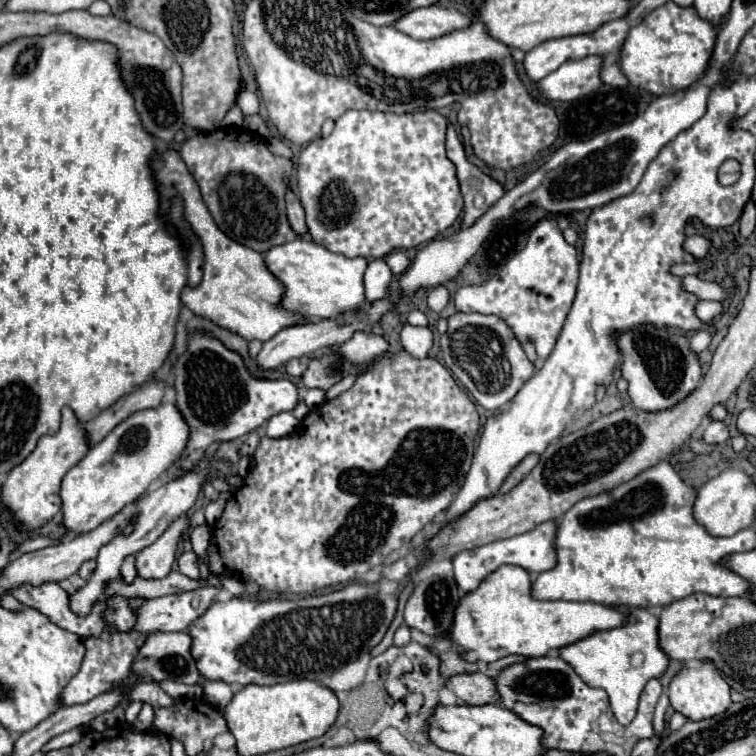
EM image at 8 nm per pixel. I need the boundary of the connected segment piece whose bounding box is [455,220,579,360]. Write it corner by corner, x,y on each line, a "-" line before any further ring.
541,220
525,244
525,248
515,254
487,284
463,286
457,290
455,306
459,312
479,312
501,316
519,342
533,338
537,356
545,360
563,328
569,308
575,298
579,276
577,252
565,242
555,220

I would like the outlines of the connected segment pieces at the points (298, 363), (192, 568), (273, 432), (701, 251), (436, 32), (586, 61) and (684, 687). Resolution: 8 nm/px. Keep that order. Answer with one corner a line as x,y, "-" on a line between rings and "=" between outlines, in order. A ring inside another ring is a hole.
309,356
289,360
289,362
285,364
285,370
287,370
287,374
291,374
291,376
301,376
301,374
305,372
305,368
307,368
307,362
309,362
=
183,552
177,558
179,572
189,576
189,578
199,578
199,568
197,568
197,554
195,552
=
279,412
267,422
267,436
269,438
285,438
299,426
299,420
291,412
=
689,236
687,242
685,242
685,250
689,254
693,254
695,258
705,258
711,250
711,240
705,238
705,236
=
433,4
407,12
407,16
395,20
393,26
415,40
433,40
453,30
471,26
471,16
=
585,56
583,60
569,60
567,64
559,66
555,72
545,76
539,82
539,90
549,98
549,100
577,100
581,96
587,96
595,92
601,86
601,70
603,70
603,56
=
701,660
699,668
681,668
669,688
669,700
673,710
685,714
689,720
703,720
703,718
711,718
717,714
723,714
729,706
731,706
731,696
729,696
729,684
723,680
721,672
715,668
715,664
711,664
711,660

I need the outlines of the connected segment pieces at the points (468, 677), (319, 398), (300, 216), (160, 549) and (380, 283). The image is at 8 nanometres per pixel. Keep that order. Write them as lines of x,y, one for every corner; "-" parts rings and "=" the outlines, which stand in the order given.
463,672
445,680
445,688
467,704
495,704
499,698
495,692
495,680
481,672
=
307,390
303,396
303,402
313,410
325,402
325,392
323,390
=
289,188
285,194
285,202
287,202
287,216
289,216
289,224
297,234
305,234
307,226
305,226
305,212
303,206
297,198
297,194
=
185,516
177,518
151,546
143,548
135,556
137,576
141,578
165,578
171,572
177,542
187,530
189,520
=
383,258
371,260
367,270
365,270
365,276
363,276
367,302
373,302
373,300
379,300
379,298
387,296
389,286
391,286
391,278
393,278
393,272
389,270
389,266
385,264

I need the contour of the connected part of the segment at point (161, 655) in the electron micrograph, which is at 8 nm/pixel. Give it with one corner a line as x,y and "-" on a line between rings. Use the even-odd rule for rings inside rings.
151,632
145,636
143,646
139,648
139,656
131,664
131,674
139,676
139,682
163,682
175,680
183,684
195,684
201,680
195,660
189,654
191,638
187,632

